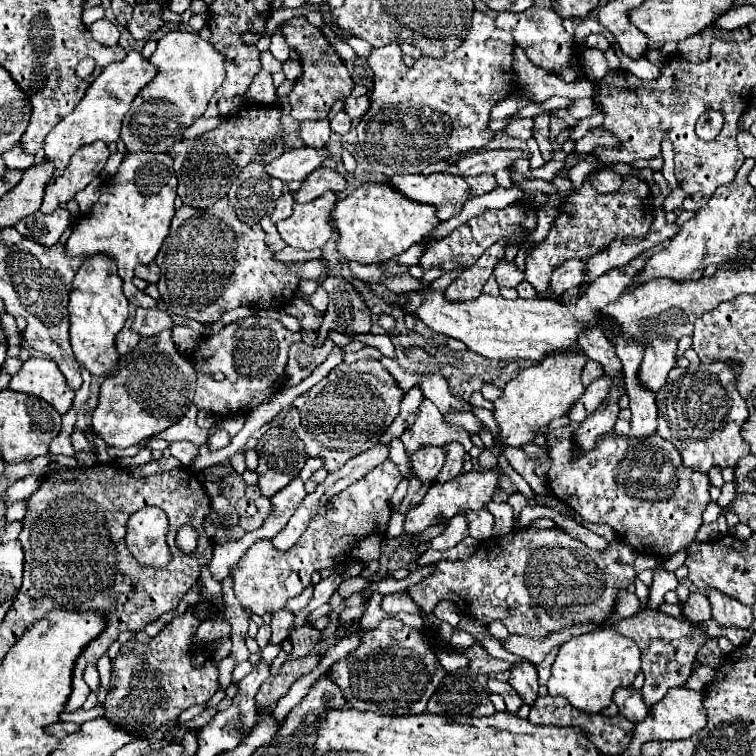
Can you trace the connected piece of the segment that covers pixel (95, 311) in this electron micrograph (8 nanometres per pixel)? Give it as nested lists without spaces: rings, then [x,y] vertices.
[[[95,254],[89,256],[79,272],[73,278],[73,290],[69,298],[69,320],[71,320],[71,348],[73,354],[85,370],[99,378],[113,376],[117,372],[119,354],[115,350],[115,336],[125,326],[127,314],[127,298],[123,294],[123,282],[117,276],[115,260]]]

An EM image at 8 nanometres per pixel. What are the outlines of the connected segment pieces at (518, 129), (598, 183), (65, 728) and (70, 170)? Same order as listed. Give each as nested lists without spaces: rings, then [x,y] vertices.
[[[511,120],[511,124],[505,128],[505,132],[513,138],[529,140],[529,138],[533,138],[533,120]]]
[[[599,170],[589,176],[589,182],[599,194],[611,194],[621,188],[621,176],[613,170]]]
[[[57,722],[47,728],[47,732],[59,740],[65,738],[67,734],[75,734],[75,730],[79,730],[79,724],[73,724],[73,722]]]
[[[93,142],[79,148],[71,162],[65,168],[63,176],[53,176],[45,188],[45,198],[41,204],[41,212],[53,212],[61,204],[69,202],[77,192],[81,192],[93,178],[99,176],[105,162],[109,158],[109,150],[105,142]]]

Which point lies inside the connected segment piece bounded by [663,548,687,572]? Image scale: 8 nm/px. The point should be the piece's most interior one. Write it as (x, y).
(676, 560)

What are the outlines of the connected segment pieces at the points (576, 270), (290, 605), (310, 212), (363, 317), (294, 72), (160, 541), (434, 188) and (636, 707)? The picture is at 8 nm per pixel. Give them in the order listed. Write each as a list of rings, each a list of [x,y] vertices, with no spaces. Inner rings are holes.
[[[571,258],[571,260],[563,262],[563,266],[559,266],[553,272],[551,294],[553,296],[561,296],[569,288],[583,286],[583,270],[587,270],[587,260],[579,260],[579,258],[573,260]]]
[[[311,586],[309,588],[305,588],[299,596],[295,596],[295,598],[291,598],[291,600],[287,600],[287,604],[285,604],[285,610],[289,610],[289,612],[297,612],[297,610],[301,610],[303,606],[307,606],[307,602],[311,600]]]
[[[325,192],[323,196],[309,204],[295,204],[293,216],[277,222],[281,238],[293,248],[303,250],[323,248],[333,234],[329,214],[333,212],[335,202],[337,196],[333,192]]]
[[[327,278],[323,288],[329,294],[323,326],[349,336],[367,334],[371,330],[371,312],[359,292],[345,278]]]
[[[287,60],[285,64],[283,64],[283,72],[285,72],[285,76],[287,76],[287,80],[291,80],[291,82],[295,82],[299,76],[301,76],[301,64],[299,62],[293,62],[293,60]]]
[[[143,508],[129,518],[127,524],[127,548],[139,560],[139,564],[163,568],[171,560],[171,552],[165,544],[167,514],[159,508]]]
[[[415,174],[415,176],[393,176],[383,180],[393,190],[399,190],[405,198],[413,202],[427,202],[437,208],[437,218],[449,220],[457,216],[463,204],[469,200],[467,182],[451,174]]]
[[[633,688],[615,690],[613,702],[617,704],[619,714],[625,716],[627,720],[635,722],[635,724],[641,722],[641,720],[647,716],[647,706],[645,706],[645,702],[643,702],[643,696],[641,696],[641,692],[637,692],[637,690],[633,690]]]

